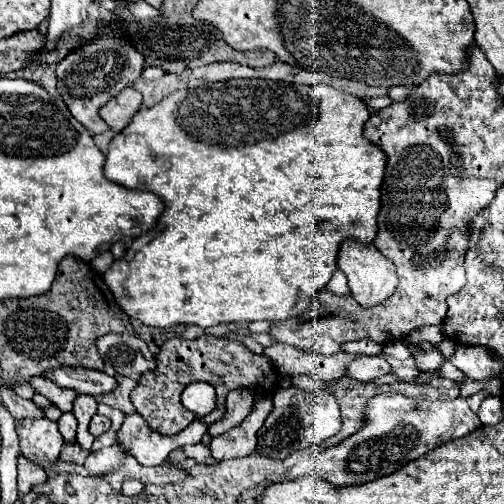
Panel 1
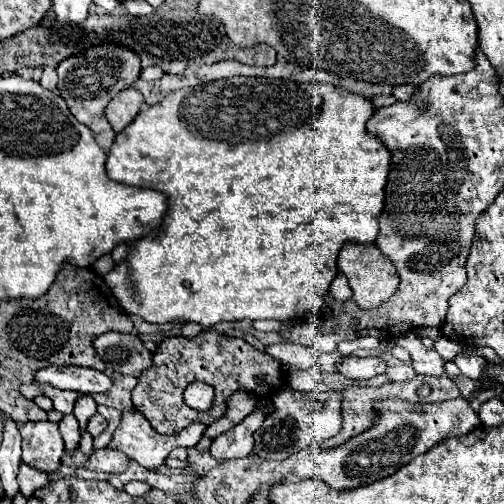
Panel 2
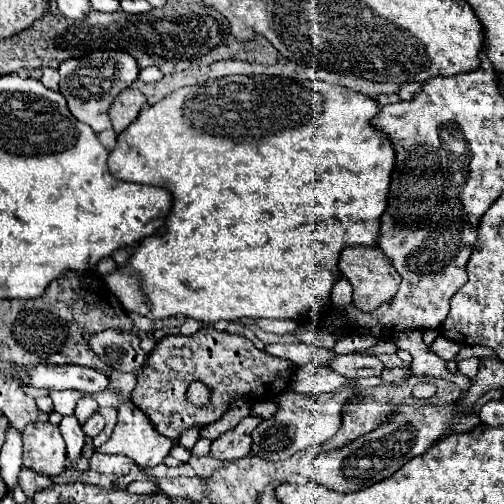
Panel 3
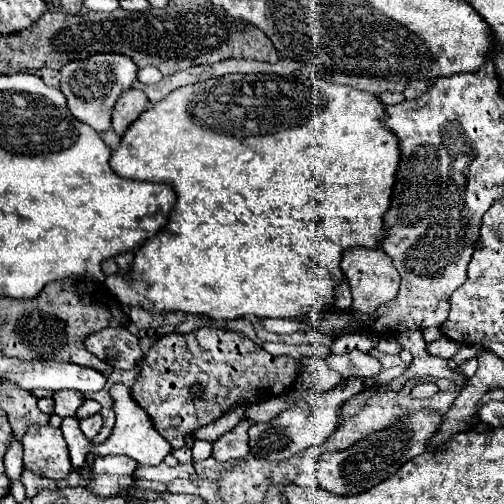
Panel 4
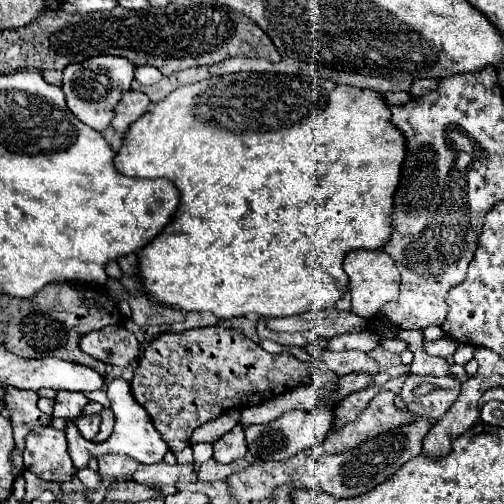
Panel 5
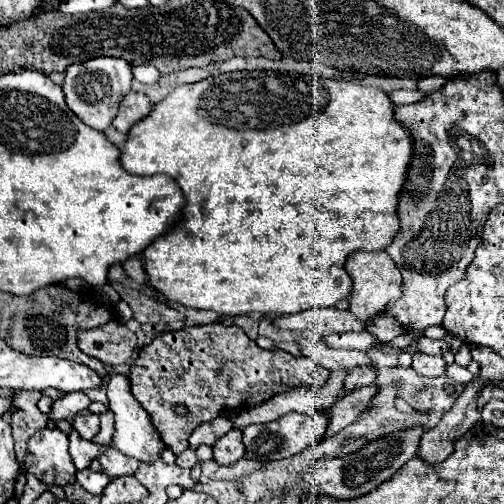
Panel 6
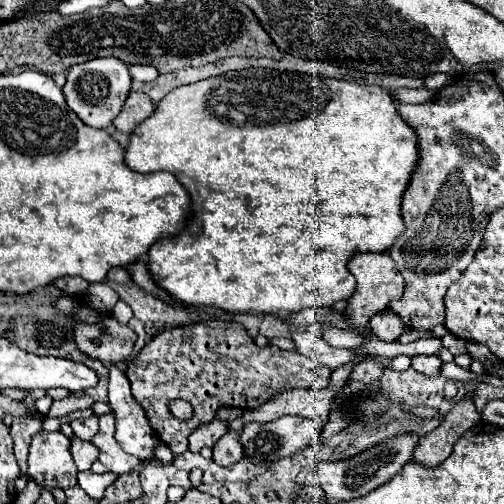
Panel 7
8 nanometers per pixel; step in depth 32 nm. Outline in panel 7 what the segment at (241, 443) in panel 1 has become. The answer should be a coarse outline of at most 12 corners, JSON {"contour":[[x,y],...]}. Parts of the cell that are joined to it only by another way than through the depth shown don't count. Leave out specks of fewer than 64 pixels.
{"contour":[[226,432],[212,450],[220,466],[236,464],[242,448],[236,432]]}

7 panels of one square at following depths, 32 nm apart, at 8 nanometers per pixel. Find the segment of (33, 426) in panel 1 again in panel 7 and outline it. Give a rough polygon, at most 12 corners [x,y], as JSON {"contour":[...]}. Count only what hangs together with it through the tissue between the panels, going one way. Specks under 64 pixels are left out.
{"contour":[[38,432],[28,472],[46,490],[78,484],[70,440]]}

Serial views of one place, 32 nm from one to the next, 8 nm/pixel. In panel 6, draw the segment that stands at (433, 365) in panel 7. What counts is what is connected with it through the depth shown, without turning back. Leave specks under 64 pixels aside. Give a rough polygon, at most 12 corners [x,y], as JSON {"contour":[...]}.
{"contour":[[414,354],[412,368],[426,377],[444,374],[442,356]]}

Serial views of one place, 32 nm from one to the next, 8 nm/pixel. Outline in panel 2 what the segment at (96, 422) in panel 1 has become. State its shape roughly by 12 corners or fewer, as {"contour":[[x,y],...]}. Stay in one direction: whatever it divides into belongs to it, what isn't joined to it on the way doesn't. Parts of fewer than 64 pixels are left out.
{"contour":[[100,414],[88,420],[86,432],[98,436],[106,428],[106,418]]}

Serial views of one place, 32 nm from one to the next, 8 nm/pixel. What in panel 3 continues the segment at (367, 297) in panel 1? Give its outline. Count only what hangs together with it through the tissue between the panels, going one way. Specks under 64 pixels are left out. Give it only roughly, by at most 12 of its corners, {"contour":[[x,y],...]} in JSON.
{"contour":[[350,246],[338,266],[352,304],[390,302],[400,274],[380,248]]}

